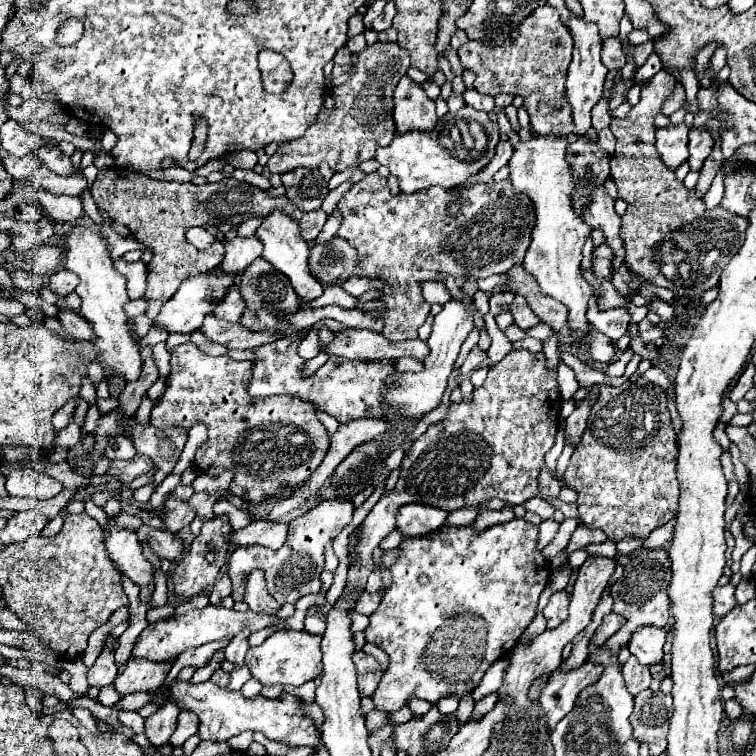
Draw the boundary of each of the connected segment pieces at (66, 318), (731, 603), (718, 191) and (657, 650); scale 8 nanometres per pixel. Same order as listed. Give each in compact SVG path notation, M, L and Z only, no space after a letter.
M61 307L59 313L57 313L57 319L61 321L61 327L69 335L73 335L77 339L87 339L91 343L95 341L91 325L77 311L72 311L71 309L67 309L67 307Z
M717 585L715 591L713 591L713 599L715 599L715 605L713 605L713 613L717 617L725 617L733 607L737 607L737 599L735 599L735 585Z
M719 171L709 191L704 196L704 201L708 209L714 209L721 203L724 196L724 190L724 176L722 171Z
M639 627L633 633L633 639L629 643L631 655L637 657L643 665L657 665L663 661L663 645L665 645L665 629L659 627Z

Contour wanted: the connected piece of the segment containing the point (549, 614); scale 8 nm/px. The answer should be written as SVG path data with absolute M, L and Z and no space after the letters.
M557 591L553 593L551 601L547 603L547 607L543 609L543 615L547 619L547 629L555 629L557 625L561 625L561 621L565 621L567 617L567 607L569 607L569 597L565 591Z

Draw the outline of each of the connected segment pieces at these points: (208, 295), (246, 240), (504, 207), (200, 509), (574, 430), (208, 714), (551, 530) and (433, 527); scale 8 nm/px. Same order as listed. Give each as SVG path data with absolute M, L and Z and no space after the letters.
M199 273L189 279L185 279L179 287L179 291L163 305L161 309L161 323L157 327L167 329L169 333L193 333L203 325L203 317L213 313L213 303L221 301L229 287L233 287L235 277L233 275L209 275L209 273Z
M257 235L253 237L231 237L223 243L225 247L225 257L221 267L227 273L237 273L241 275L241 271L245 271L245 267L249 267L259 255L261 255L261 241Z
M369 173L337 203L343 219L337 237L357 249L355 277L379 279L387 285L379 297L385 311L365 313L371 319L383 319L381 335L389 341L417 339L417 329L431 311L431 305L421 293L425 281L439 281L441 273L451 277L471 275L477 279L507 273L523 261L529 249L535 225L533 203L525 193L517 193L511 181L487 181L461 187L461 213L457 213L457 217L447 215L451 191L455 189L431 187L411 195L391 195L387 179Z
M227 489L227 491L213 491L213 493L207 493L207 491L197 491L197 493L193 493L193 497L189 499L189 503L197 509L197 515L195 515L193 523L191 523L191 533L193 533L193 535L197 535L197 533L201 531L201 527L203 527L205 521L213 519L213 515L215 515L215 513L213 513L213 505L215 505L219 499L227 499L227 501L231 501L231 503L235 503L237 507L243 505L243 501L241 501L239 497L235 497L235 495L231 495L229 489Z
M585 399L579 403L579 407L565 419L565 435L577 445L581 441L581 435L585 431L585 423L587 423L587 417L589 417L589 411L593 407L593 403L597 401L595 399Z
M179 681L171 687L171 699L179 703L183 711L193 711L199 715L199 739L201 741L213 741L213 743L225 743L233 735L239 735L241 731L261 731L267 739L285 743L289 747L313 747L319 749L323 741L319 739L319 729L311 721L311 717L301 709L301 701L295 695L283 693L277 699L267 699L263 695L255 699L245 699L241 691L221 689L211 681L205 681L201 685L191 685L187 681Z
M547 519L547 521L543 521L543 523L539 525L539 547L541 547L541 549L553 541L557 529L559 529L559 523L553 521L553 519Z
M409 503L403 505L397 511L397 531L403 537L417 537L417 535L429 535L437 531L445 519L447 511L437 509L433 505L421 505L421 503Z

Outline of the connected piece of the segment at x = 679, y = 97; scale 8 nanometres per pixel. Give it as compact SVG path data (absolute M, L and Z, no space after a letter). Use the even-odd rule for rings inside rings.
M675 85L673 93L667 97L665 105L661 107L661 113L669 117L669 115L671 115L671 113L675 113L683 103L685 103L685 89L683 89L683 85Z

